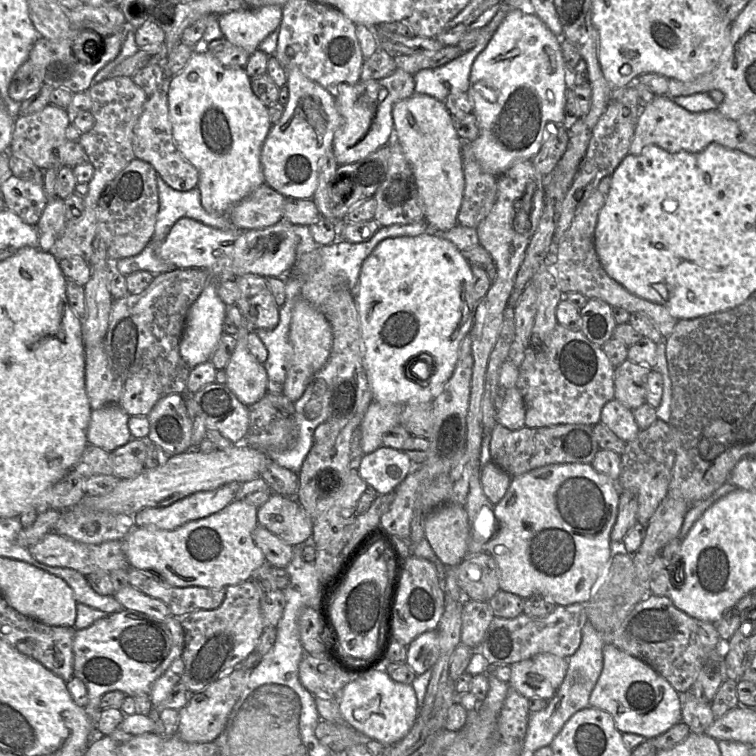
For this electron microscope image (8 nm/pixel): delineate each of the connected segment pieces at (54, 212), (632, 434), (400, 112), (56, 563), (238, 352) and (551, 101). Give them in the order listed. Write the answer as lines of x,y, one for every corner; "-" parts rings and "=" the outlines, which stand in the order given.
56,197
47,205
37,223
39,248
49,252
56,240
62,235
66,225
64,200
=
613,399
602,408
600,422
625,443
633,441
639,434
632,410
=
414,93
394,104
392,109
394,137
401,145
415,178
424,219
438,231
448,231
458,223
458,213
464,192
462,140
444,103
435,98
=
52,532
28,549
31,555
40,563
52,567
70,568
84,576
101,571
109,574
114,570
127,570
130,567
123,551
122,541
119,540
91,545
=
227,305
226,316
233,321
238,332
235,336
235,349
224,368
225,384
240,402
249,406
265,396
269,379
264,365
248,350
247,336
252,330
239,308
236,305
=
527,8
509,12
475,59
467,91
473,104
472,113
479,126
479,135
471,142
471,148
485,171
498,176
513,164
531,160
535,156
545,137
546,125
563,122
567,75
560,38

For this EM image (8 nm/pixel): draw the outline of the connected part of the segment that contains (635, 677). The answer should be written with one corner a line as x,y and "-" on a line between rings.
610,641
603,646
603,668
590,694
589,705
607,711
621,733
633,733
653,739
682,721
682,695
644,661
618,649

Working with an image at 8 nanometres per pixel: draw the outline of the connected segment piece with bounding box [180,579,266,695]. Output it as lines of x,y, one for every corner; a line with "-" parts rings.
251,579
226,587
222,604
213,610
198,610
180,618
184,629
182,658
184,671
180,679
192,694
196,694
230,670
240,666
255,650
265,629
259,593

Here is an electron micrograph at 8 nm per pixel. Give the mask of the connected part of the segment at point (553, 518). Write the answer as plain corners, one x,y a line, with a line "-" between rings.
566,463
566,464
549,464
540,468
533,469
529,472
516,477
511,477
510,485
504,497
499,503
494,505
493,512
497,522
497,529
485,543
485,551
490,554
496,562
498,568
499,589
513,593
523,600
531,596
540,596
548,603
559,606
570,605
574,603
586,604
602,576
612,557
610,552
610,534
615,524
620,490
605,474
597,472
591,464
585,463

